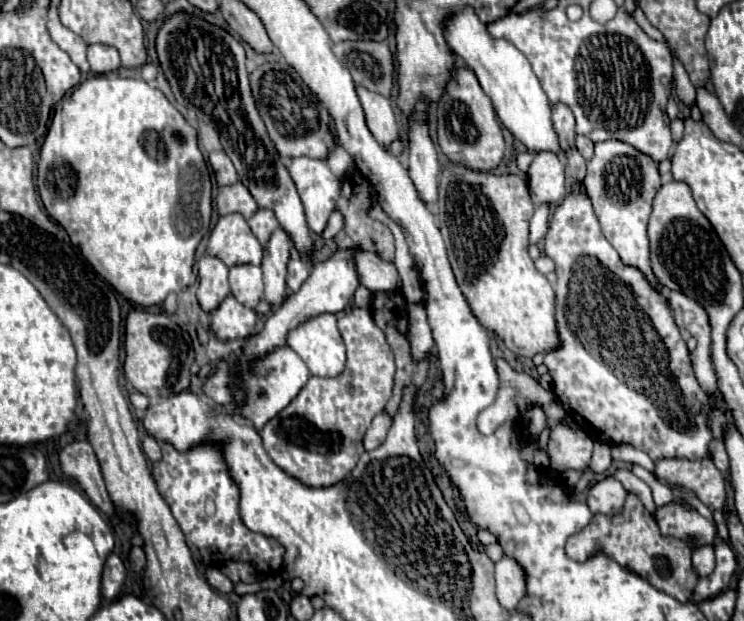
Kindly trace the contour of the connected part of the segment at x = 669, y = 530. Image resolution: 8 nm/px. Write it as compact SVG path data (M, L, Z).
M675 502L659 508L655 512L657 524L661 534L673 536L679 540L687 540L689 536L697 536L697 546L699 544L713 544L717 528L711 520L703 518L697 510L683 508Z

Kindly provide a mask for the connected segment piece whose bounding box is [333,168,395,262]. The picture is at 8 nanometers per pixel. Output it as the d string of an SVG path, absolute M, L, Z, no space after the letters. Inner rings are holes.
M353 168L351 172L347 172L343 176L343 182L341 182L341 198L337 200L337 210L343 214L345 224L333 240L339 248L359 248L359 250L375 252L377 256L383 256L383 260L393 262L393 258L395 258L395 238L391 234L391 230L383 222L377 222L369 216L369 210L373 208L375 202L377 202L377 192L375 192L373 184L361 174L361 170Z

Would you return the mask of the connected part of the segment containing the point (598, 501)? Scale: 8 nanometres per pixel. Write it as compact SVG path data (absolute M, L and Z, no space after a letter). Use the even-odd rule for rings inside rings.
M607 476L589 490L587 504L593 514L599 514L599 512L619 514L623 508L625 496L627 496L627 490L621 486L621 482L615 480L613 476Z

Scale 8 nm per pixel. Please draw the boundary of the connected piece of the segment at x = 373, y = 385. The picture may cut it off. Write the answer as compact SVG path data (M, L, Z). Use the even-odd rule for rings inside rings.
M351 308L347 314L341 314L337 318L337 328L347 346L345 370L333 378L311 376L309 382L303 386L303 390L297 394L297 398L261 430L263 446L273 458L273 462L293 478L301 480L303 484L317 488L341 482L355 468L363 452L363 436L371 420L383 412L387 400L391 398L393 376L395 376L393 352L385 340L385 334L375 326L369 310Z

